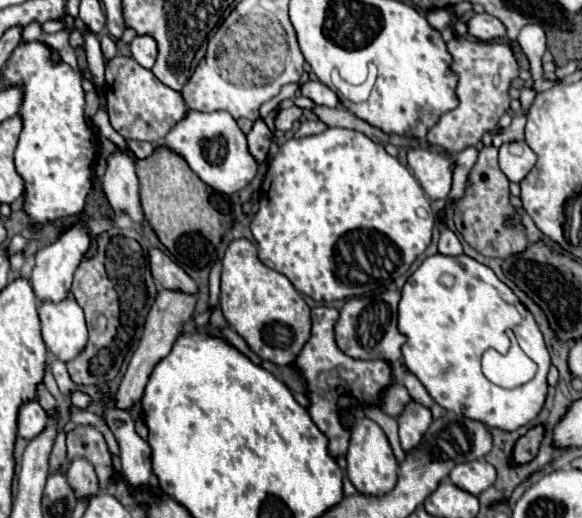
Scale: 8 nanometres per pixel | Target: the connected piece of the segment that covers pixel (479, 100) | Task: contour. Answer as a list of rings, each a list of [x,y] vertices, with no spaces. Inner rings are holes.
[[[467,36],[451,38],[447,50],[453,58],[451,70],[457,74],[457,108],[439,116],[439,120],[427,130],[427,142],[443,152],[459,154],[469,146],[477,146],[485,132],[497,128],[501,116],[509,110],[509,86],[519,78],[519,64],[511,44],[505,42],[481,42]]]

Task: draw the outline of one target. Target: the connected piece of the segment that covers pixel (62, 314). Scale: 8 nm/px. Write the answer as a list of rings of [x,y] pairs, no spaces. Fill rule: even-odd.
[[[67,298],[57,304],[39,304],[37,310],[47,350],[63,362],[73,360],[87,344],[87,326],[81,306]]]

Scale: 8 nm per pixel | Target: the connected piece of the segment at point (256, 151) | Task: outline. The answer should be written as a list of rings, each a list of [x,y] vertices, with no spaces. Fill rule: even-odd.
[[[261,118],[255,120],[251,132],[247,134],[247,142],[249,142],[249,150],[255,156],[255,160],[265,162],[269,146],[271,146],[271,130],[267,128],[267,124]]]

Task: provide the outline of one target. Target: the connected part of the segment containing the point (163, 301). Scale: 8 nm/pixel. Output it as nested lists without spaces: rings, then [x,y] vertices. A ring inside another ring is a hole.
[[[163,288],[157,292],[155,304],[151,306],[151,312],[147,314],[147,320],[145,320],[141,342],[139,342],[139,346],[137,346],[131,362],[129,362],[129,368],[127,368],[127,372],[123,376],[123,382],[121,382],[121,386],[119,386],[117,394],[115,394],[119,408],[127,408],[129,410],[133,406],[133,402],[141,400],[151,370],[155,368],[155,364],[161,358],[165,358],[171,352],[173,342],[181,334],[183,324],[191,318],[191,314],[195,310],[195,304],[197,304],[197,294],[185,294],[185,292],[163,290]]]

